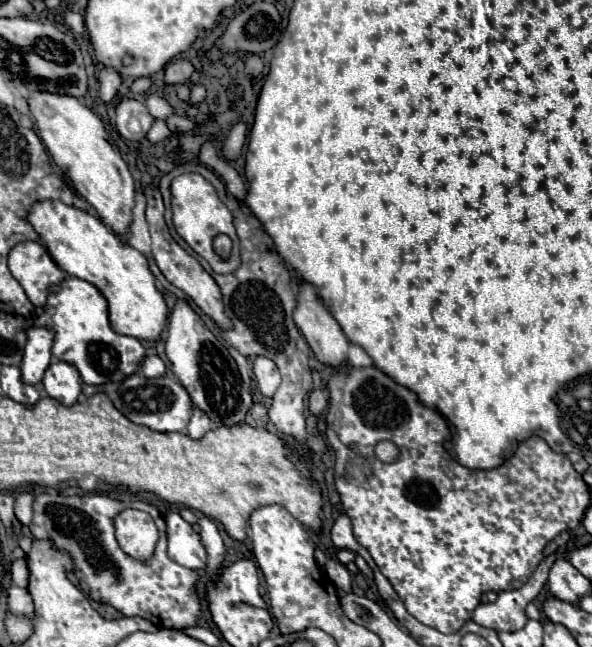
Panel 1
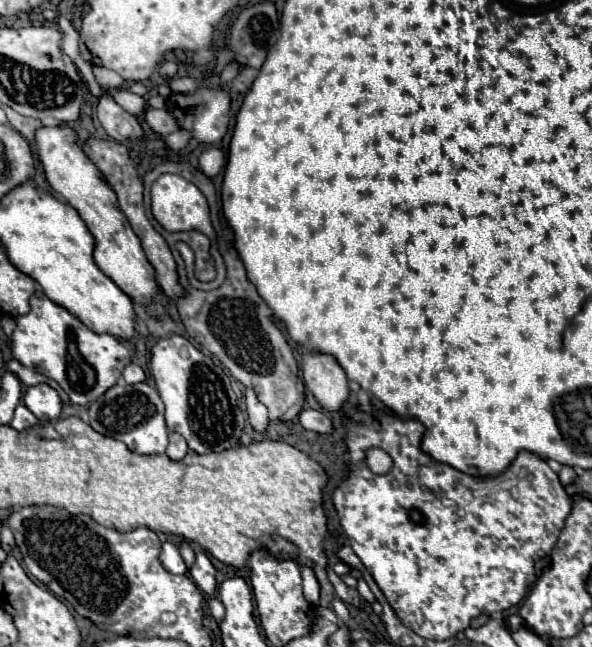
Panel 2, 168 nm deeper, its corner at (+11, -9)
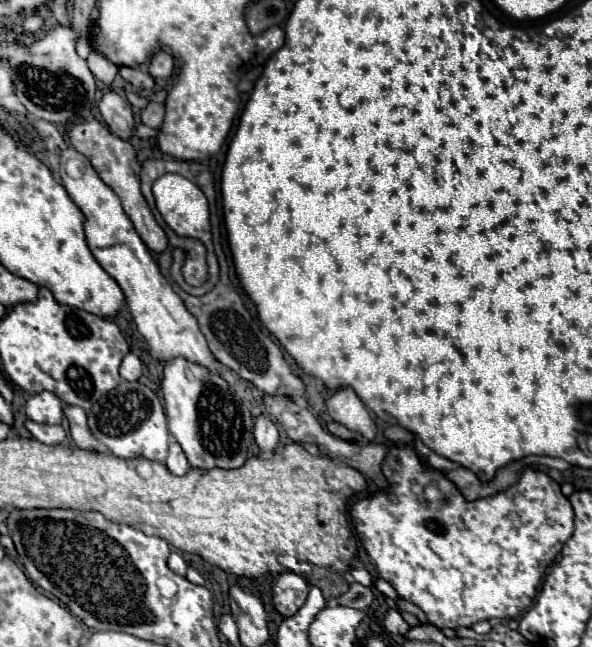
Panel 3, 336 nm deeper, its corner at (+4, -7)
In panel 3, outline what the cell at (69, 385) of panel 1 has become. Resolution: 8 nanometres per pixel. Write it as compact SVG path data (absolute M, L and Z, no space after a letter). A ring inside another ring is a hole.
M42 391L38 395L32 395L26 403L26 417L34 423L48 423L48 425L60 425L62 421L62 403L56 395Z

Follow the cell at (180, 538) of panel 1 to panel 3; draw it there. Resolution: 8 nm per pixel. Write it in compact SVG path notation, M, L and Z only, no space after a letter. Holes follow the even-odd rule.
M170 553L170 557L168 557L168 567L170 567L176 575L186 575L186 569L188 569L188 565L184 563L184 559L182 559L178 553Z

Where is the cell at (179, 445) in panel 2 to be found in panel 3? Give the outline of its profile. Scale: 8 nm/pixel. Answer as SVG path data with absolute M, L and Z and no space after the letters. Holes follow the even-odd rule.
M170 439L170 453L168 453L168 459L166 459L166 467L172 475L178 475L178 477L186 475L186 471L190 469L190 463L188 463L182 447L174 439Z

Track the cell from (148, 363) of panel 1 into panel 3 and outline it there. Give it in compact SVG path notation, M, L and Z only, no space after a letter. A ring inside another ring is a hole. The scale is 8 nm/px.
M128 353L120 363L120 377L126 381L138 381L142 375L142 363L134 353Z

